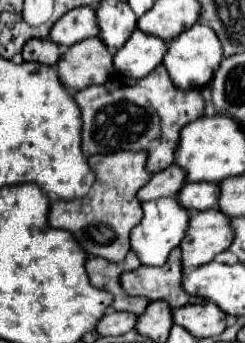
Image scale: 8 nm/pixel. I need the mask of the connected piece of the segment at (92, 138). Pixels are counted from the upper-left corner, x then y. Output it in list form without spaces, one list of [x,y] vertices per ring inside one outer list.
[[[163,65],[149,77],[129,79],[113,75],[105,85],[93,85],[75,93],[83,115],[83,153],[87,157],[115,151],[149,151],[149,171],[159,173],[175,161],[175,149],[181,129],[199,119],[205,101],[199,89],[179,89],[169,81]]]

